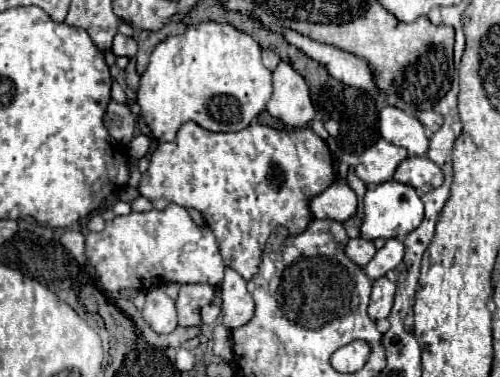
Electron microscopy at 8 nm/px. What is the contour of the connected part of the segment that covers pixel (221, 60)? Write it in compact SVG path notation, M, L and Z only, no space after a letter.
M199 23L187 27L181 35L165 39L153 49L149 65L141 75L137 103L155 139L173 141L179 127L187 121L195 121L209 131L245 129L265 109L271 91L271 71L261 63L261 47L251 39L251 35L231 27L229 23Z

